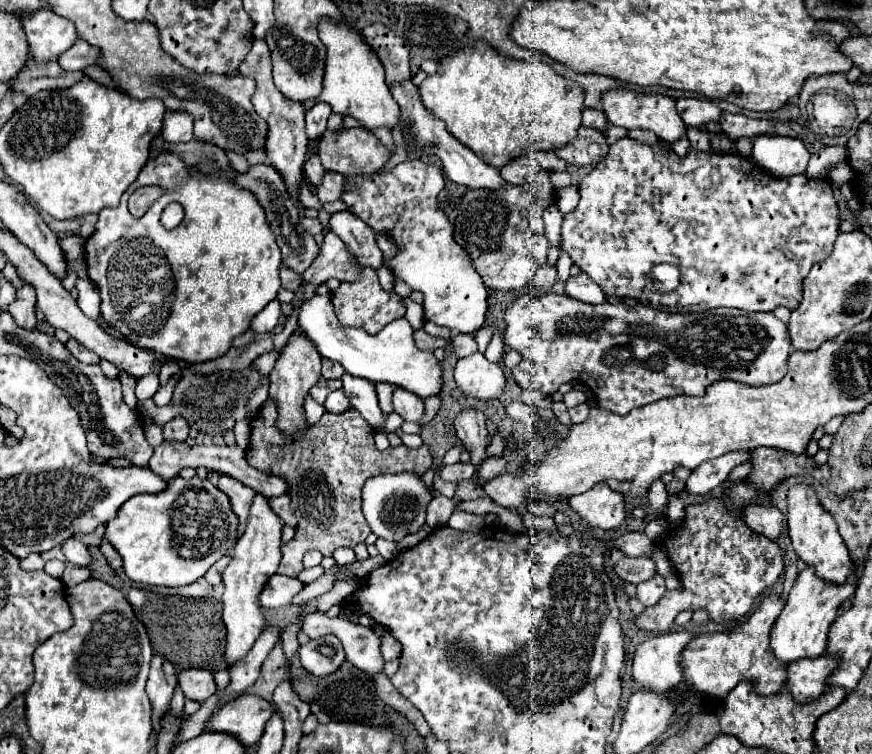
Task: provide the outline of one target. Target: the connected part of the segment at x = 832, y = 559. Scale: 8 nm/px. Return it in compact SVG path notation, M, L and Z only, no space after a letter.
M800 482L788 490L788 512L786 512L786 526L790 542L796 550L796 554L810 566L816 568L816 576L828 582L842 584L848 580L848 576L854 572L854 564L850 560L848 548L842 542L842 536L838 534L838 526L834 518L822 508L814 488L806 482Z

